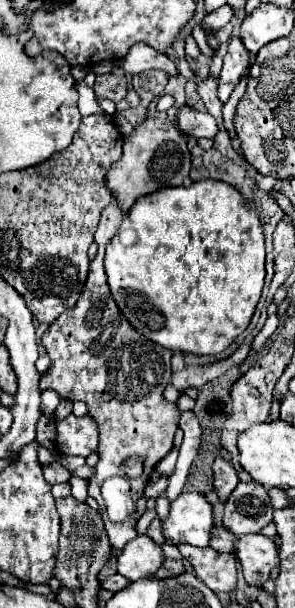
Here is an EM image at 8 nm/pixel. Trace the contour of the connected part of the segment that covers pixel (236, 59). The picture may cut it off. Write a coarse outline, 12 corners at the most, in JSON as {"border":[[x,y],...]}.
{"border":[[231,38],[219,76],[219,98],[229,100],[251,66],[251,54]]}

